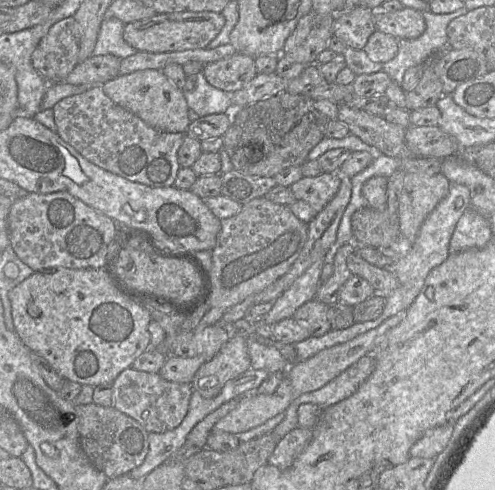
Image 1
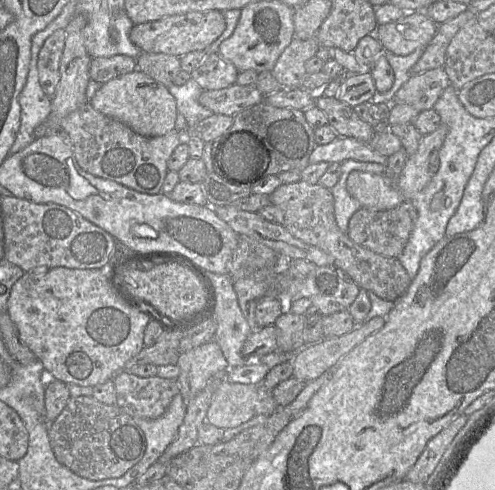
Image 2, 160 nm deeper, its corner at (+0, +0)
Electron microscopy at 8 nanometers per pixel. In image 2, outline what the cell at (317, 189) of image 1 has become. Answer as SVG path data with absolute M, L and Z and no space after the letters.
M299 181L280 185L271 195L271 204L284 213L283 227L295 238L320 248L334 259L334 266L346 274L361 289L373 292L378 297L396 301L410 285L411 278L396 257L375 253L354 243L342 232L334 214L334 197L330 189L320 184Z

